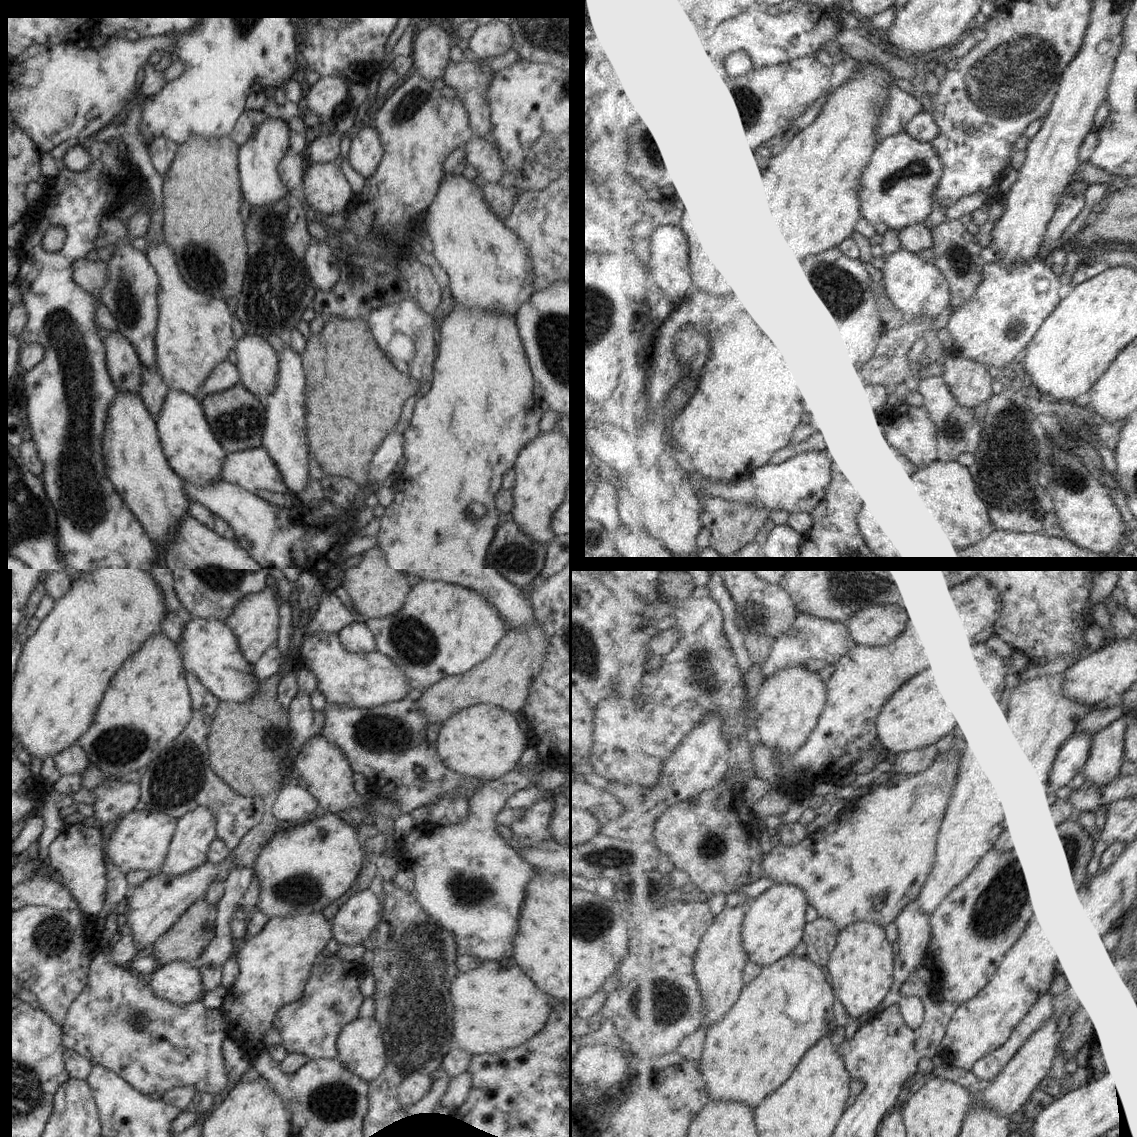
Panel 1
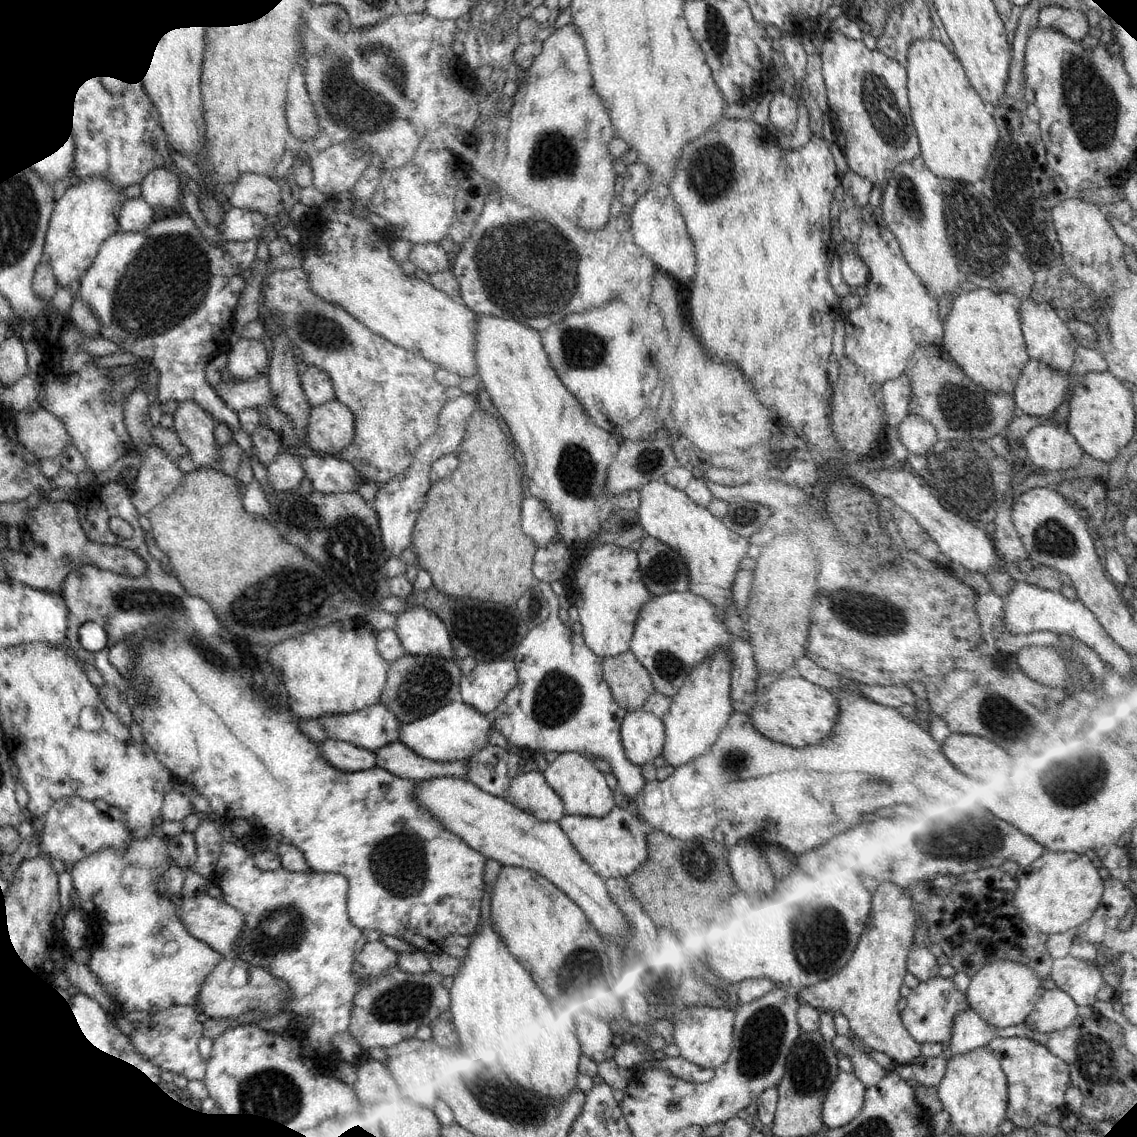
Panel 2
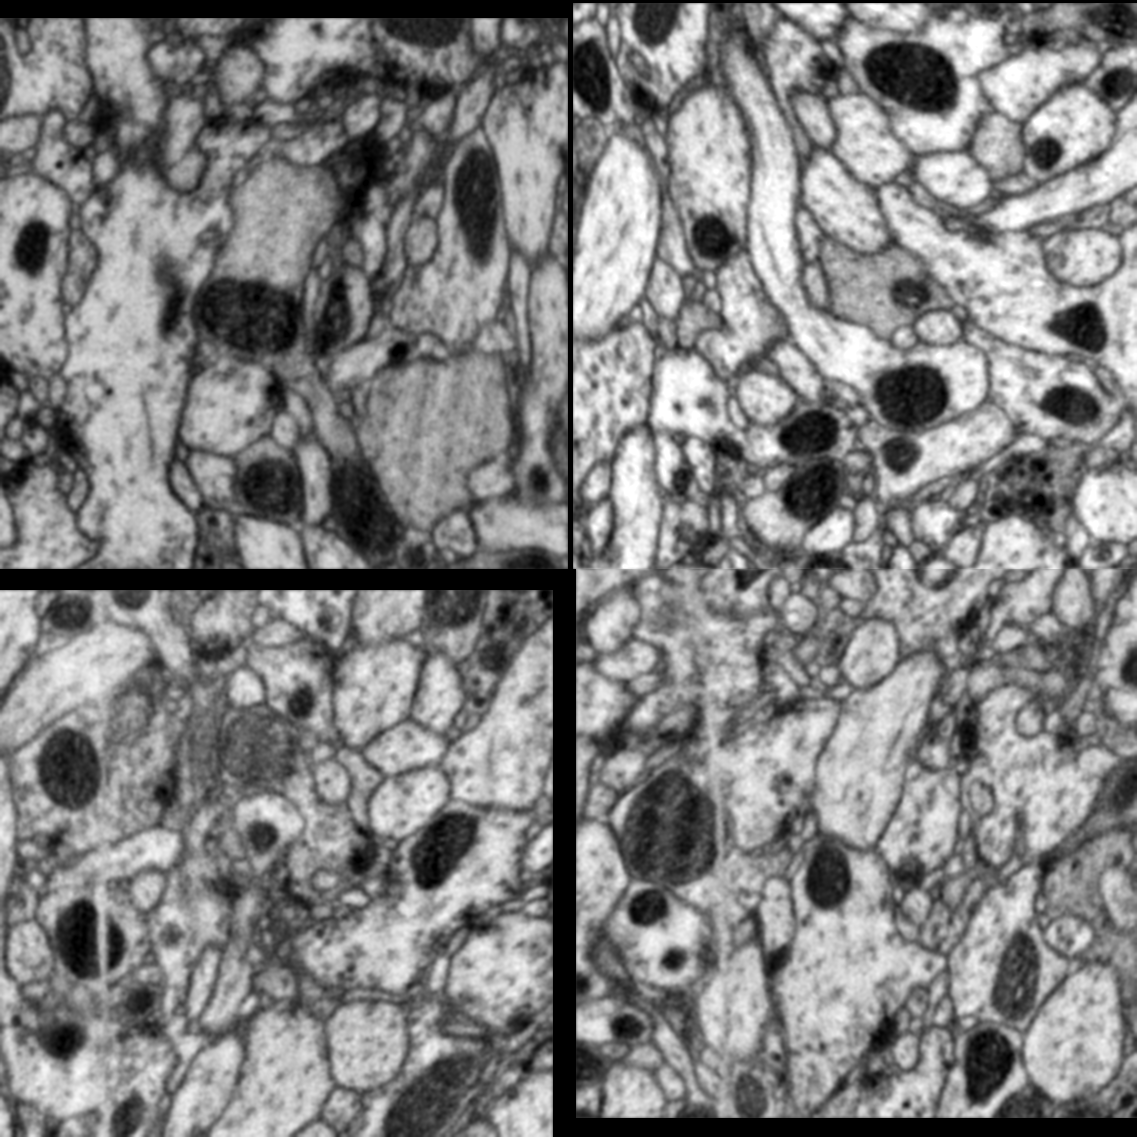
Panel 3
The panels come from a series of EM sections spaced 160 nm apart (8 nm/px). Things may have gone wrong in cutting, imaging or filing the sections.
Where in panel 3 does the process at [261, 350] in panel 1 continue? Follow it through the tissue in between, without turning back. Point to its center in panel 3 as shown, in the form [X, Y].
[314, 462]

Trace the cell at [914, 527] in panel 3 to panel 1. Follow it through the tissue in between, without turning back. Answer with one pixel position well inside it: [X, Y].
[310, 1024]

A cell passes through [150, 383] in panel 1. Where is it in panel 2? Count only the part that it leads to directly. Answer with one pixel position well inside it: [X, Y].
[396, 758]

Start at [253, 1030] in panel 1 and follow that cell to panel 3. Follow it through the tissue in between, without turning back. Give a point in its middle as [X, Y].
[907, 461]

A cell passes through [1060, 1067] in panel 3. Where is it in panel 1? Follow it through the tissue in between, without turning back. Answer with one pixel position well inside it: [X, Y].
[1103, 317]

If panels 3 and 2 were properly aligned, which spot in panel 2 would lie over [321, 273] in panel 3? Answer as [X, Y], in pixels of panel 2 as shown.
[294, 522]

